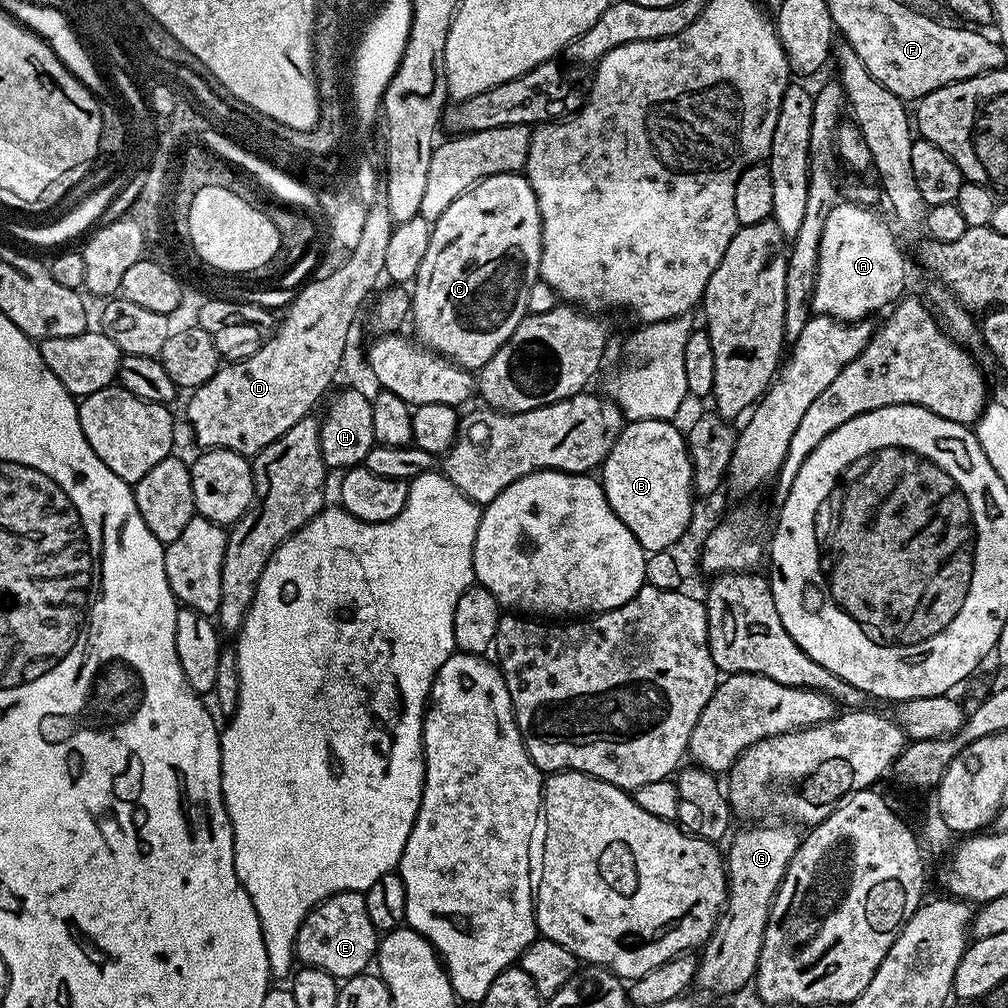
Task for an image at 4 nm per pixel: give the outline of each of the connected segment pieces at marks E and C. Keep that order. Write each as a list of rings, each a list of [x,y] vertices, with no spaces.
[[[339,892],[317,904],[296,935],[297,961],[337,978],[361,975],[367,969],[364,967],[373,963],[378,943],[378,931],[367,913],[364,898],[362,892]]]
[[[520,172],[494,174],[478,181],[472,188],[468,188],[460,197],[455,198],[450,206],[446,206],[445,212],[432,224],[430,234],[430,246],[426,246],[426,258],[422,258],[422,266],[418,266],[418,274],[410,288],[411,299],[411,323],[416,323],[415,335],[423,340],[427,347],[433,352],[438,352],[449,360],[459,364],[461,368],[469,370],[479,370],[484,363],[500,349],[514,334],[518,322],[522,322],[524,317],[529,315],[528,291],[532,288],[532,283],[537,283],[540,274],[540,211],[538,202],[534,198],[534,190],[530,186],[528,177]]]

